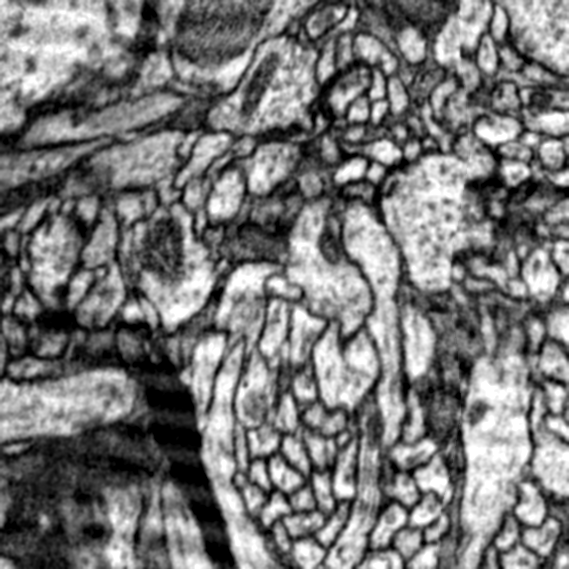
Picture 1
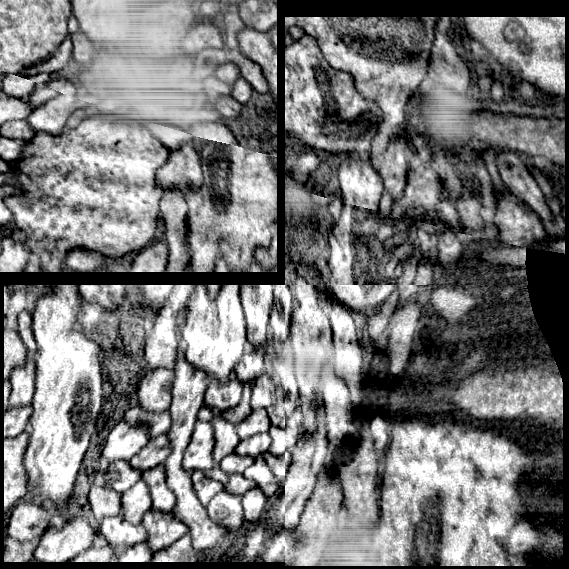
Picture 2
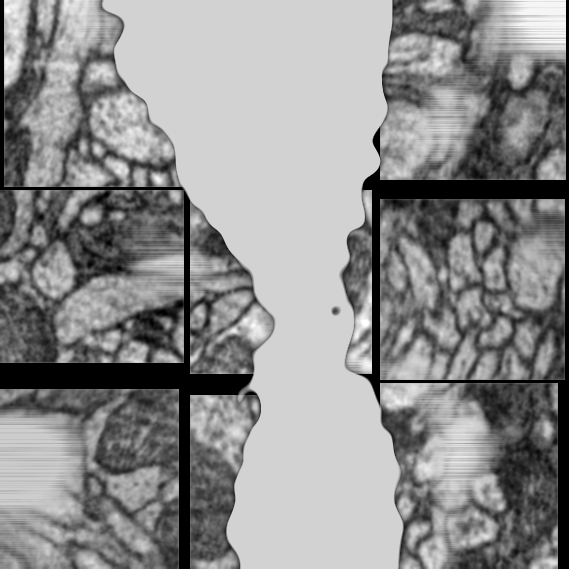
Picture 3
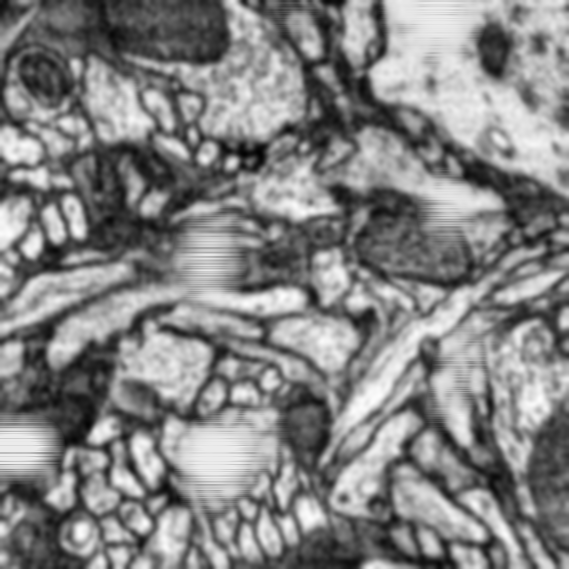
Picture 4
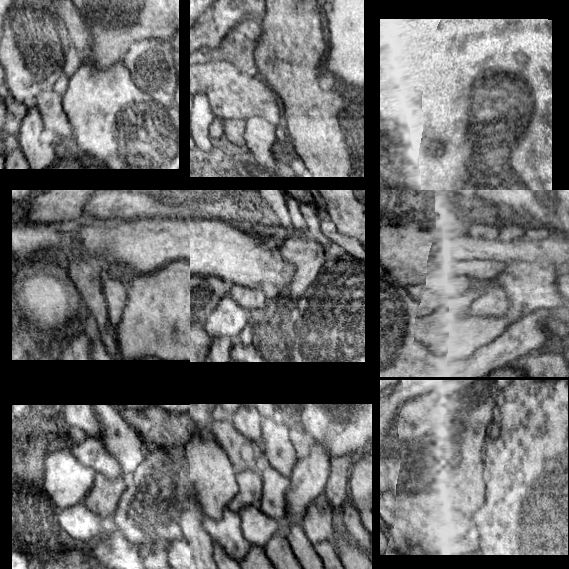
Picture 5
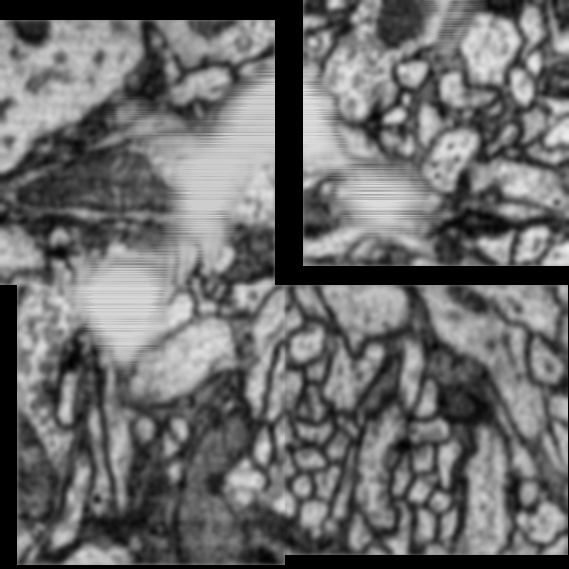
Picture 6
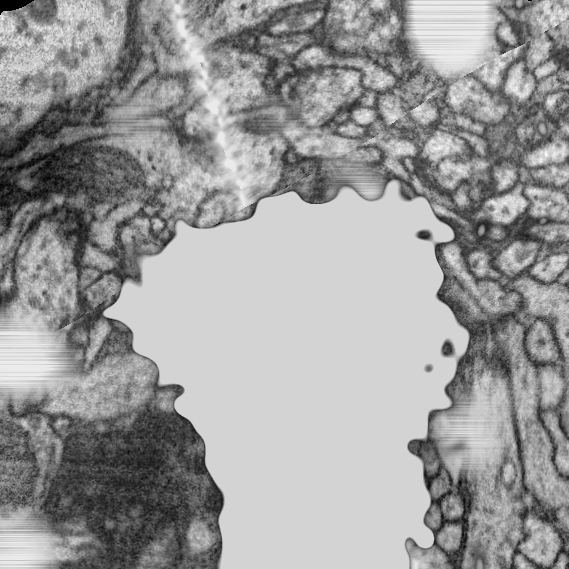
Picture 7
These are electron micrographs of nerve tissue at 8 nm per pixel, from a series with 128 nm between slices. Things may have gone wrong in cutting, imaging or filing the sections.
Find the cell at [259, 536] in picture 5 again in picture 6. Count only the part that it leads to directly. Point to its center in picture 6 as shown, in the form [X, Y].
[302, 486]

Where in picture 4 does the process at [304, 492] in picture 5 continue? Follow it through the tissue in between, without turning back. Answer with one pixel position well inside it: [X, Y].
[391, 360]

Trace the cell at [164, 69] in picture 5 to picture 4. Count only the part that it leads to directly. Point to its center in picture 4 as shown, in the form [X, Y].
[155, 102]

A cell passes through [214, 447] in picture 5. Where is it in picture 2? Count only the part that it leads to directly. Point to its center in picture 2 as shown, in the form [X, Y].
[216, 337]

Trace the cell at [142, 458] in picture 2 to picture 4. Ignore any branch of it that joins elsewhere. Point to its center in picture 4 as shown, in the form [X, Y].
[103, 502]

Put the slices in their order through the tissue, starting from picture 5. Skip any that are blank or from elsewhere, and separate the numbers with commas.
5, 3, 4, 6, 7, 1, 2

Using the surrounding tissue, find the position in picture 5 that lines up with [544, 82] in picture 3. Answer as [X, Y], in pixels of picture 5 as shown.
[28, 262]

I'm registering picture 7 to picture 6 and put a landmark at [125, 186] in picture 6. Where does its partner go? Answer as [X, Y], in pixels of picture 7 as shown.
[122, 183]

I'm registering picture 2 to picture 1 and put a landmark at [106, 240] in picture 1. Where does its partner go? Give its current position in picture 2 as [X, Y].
[430, 241]

